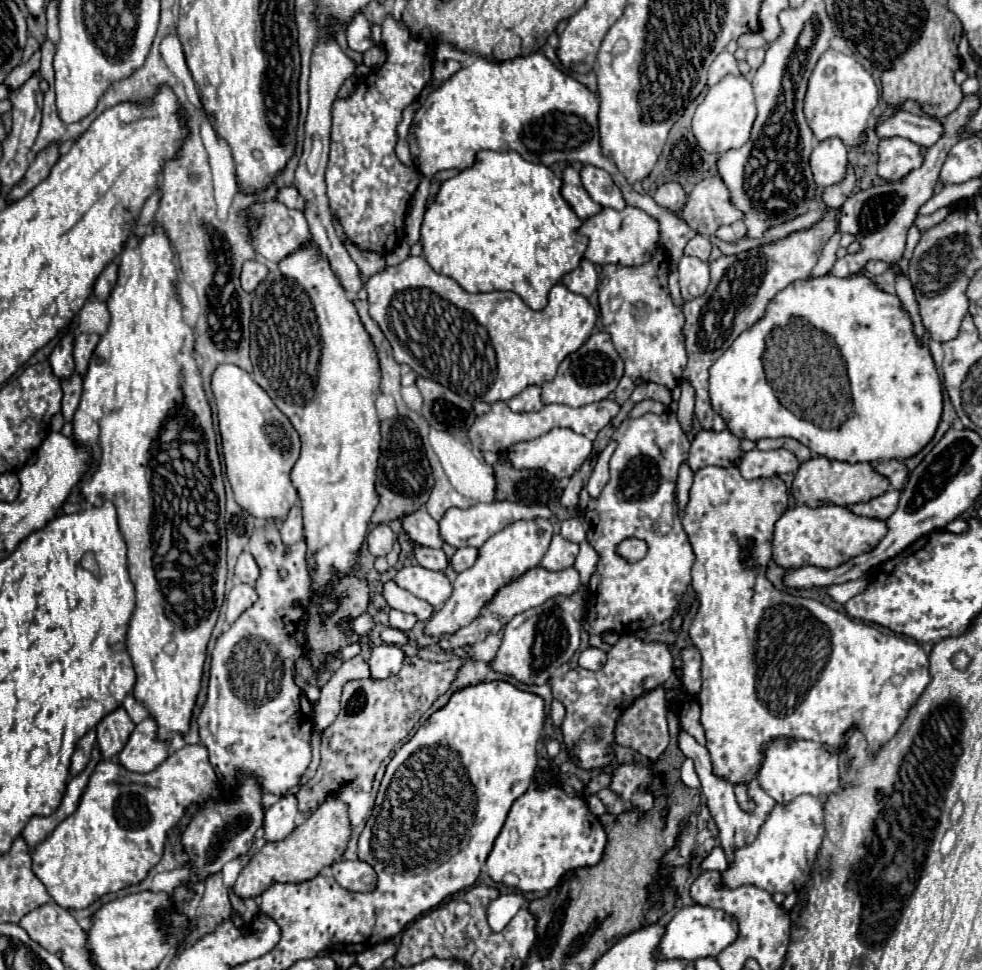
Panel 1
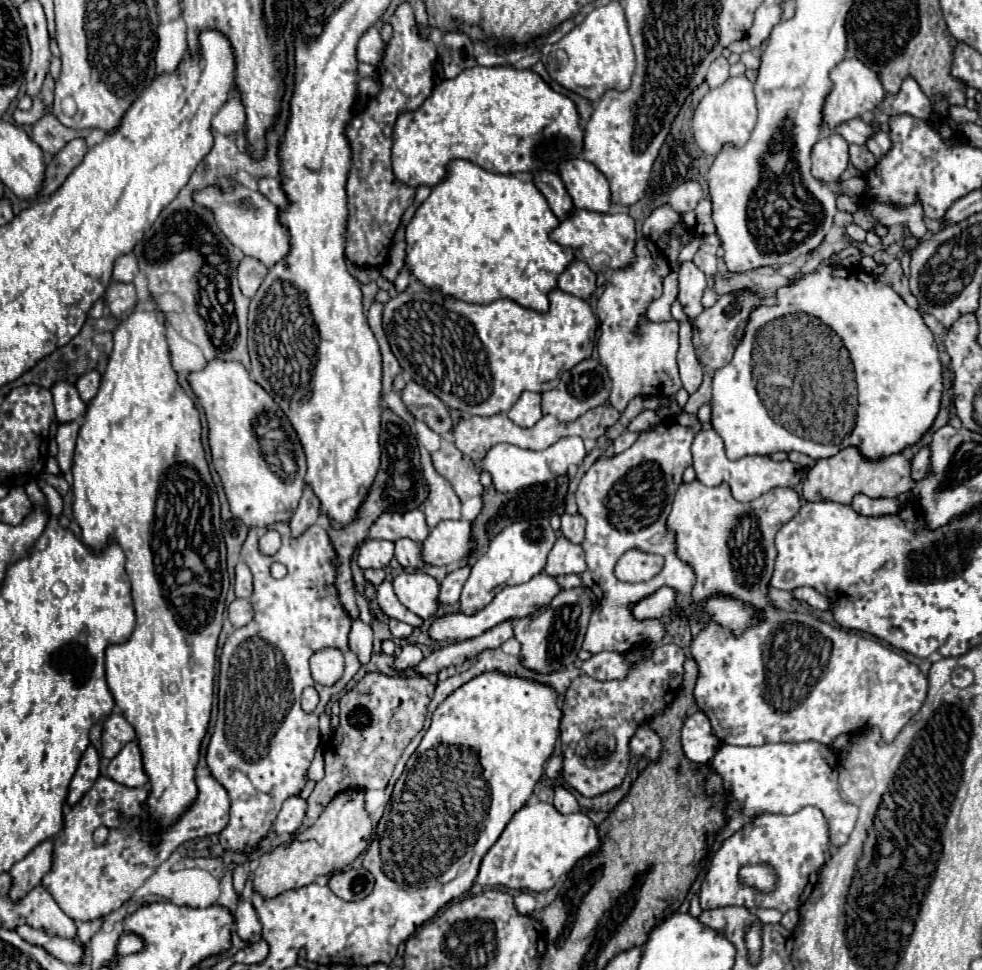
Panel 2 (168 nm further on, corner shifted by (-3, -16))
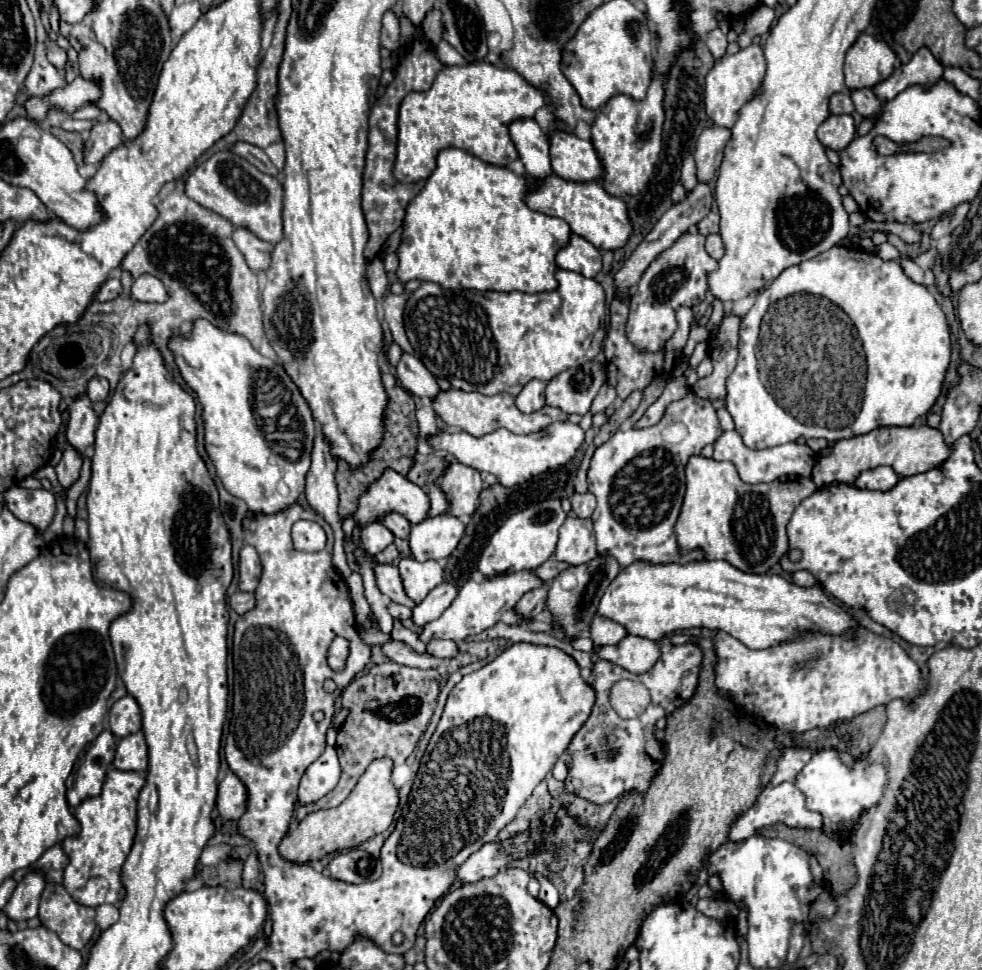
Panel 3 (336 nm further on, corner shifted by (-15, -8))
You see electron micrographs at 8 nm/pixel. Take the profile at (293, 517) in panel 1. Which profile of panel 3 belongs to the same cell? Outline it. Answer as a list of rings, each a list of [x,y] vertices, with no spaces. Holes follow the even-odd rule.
[[[316,430],[316,438],[314,438],[314,446],[312,446],[312,464],[310,470],[306,474],[306,498],[310,502],[310,506],[324,516],[324,520],[331,525],[334,534],[334,546],[332,551],[332,562],[334,567],[340,572],[343,578],[347,578],[352,573],[348,566],[346,554],[344,551],[344,532],[342,523],[338,515],[338,490],[336,490],[336,482],[334,482],[334,474],[336,474],[336,458],[330,452],[330,444],[326,440],[326,436]]]

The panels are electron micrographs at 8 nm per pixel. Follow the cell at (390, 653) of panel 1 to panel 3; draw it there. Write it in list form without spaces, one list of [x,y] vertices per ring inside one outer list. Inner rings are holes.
[[[432,640],[428,644],[428,654],[436,658],[454,658],[458,654],[458,646],[454,640]]]

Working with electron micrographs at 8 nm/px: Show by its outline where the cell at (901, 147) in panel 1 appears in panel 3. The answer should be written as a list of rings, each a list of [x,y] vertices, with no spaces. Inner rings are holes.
[[[856,88],[856,90],[850,90],[850,96],[852,96],[852,102],[854,102],[854,108],[864,116],[878,116],[880,114],[880,100],[876,100],[872,88]]]

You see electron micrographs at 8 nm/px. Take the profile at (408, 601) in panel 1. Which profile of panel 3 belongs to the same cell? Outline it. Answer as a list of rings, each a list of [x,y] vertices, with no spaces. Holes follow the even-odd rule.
[[[372,562],[374,568],[374,576],[376,576],[376,584],[380,588],[380,592],[384,596],[388,596],[392,602],[404,604],[408,608],[414,606],[412,600],[408,600],[408,596],[404,594],[404,588],[400,584],[400,572],[394,564],[380,564],[380,562]]]

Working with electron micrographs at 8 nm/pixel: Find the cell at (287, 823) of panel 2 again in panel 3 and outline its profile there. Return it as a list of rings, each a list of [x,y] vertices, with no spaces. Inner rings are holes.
[[[326,746],[324,754],[306,768],[298,788],[298,802],[300,804],[316,802],[338,784],[338,778],[340,778],[340,764],[336,750],[332,746]]]

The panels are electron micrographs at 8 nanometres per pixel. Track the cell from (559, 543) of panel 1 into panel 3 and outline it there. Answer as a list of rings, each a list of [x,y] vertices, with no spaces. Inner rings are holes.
[[[568,516],[560,528],[560,538],[558,538],[554,558],[560,562],[578,566],[578,564],[592,560],[592,556],[596,554],[598,552],[596,552],[592,520]]]

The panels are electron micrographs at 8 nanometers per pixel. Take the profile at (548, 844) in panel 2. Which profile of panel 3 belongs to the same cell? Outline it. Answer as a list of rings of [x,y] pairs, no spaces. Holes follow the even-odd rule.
[[[532,832],[518,834],[514,840],[502,842],[502,844],[488,842],[478,852],[468,856],[468,860],[462,866],[458,866],[456,878],[462,884],[470,884],[470,882],[476,882],[480,878],[490,878],[500,868],[508,866],[508,862],[512,858],[526,856],[536,846],[540,846],[540,842],[532,842]]]

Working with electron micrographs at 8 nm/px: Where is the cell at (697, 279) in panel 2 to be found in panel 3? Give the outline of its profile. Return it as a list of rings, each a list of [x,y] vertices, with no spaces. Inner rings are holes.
[[[684,232],[668,250],[660,252],[646,272],[642,274],[632,298],[630,298],[630,312],[626,320],[626,336],[640,352],[658,352],[664,342],[674,334],[676,330],[676,310],[678,306],[692,308],[694,304],[702,302],[708,284],[706,274],[716,270],[716,260],[706,252],[704,248],[706,236],[700,232]],[[678,266],[682,266],[678,270]]]

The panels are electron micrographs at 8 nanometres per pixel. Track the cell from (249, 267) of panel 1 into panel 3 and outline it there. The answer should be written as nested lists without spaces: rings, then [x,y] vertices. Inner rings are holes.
[[[234,228],[234,244],[238,246],[238,250],[244,254],[248,266],[254,272],[262,272],[268,268],[268,260],[272,254],[272,244],[260,240],[258,236],[254,236],[250,230],[246,228]]]

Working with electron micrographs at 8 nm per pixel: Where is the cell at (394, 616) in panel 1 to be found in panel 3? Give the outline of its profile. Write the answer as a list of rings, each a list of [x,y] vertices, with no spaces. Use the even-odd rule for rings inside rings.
[[[390,602],[388,604],[388,612],[392,618],[398,618],[398,620],[410,620],[412,618],[412,610],[408,606],[402,606],[402,604],[396,604],[396,602]]]

